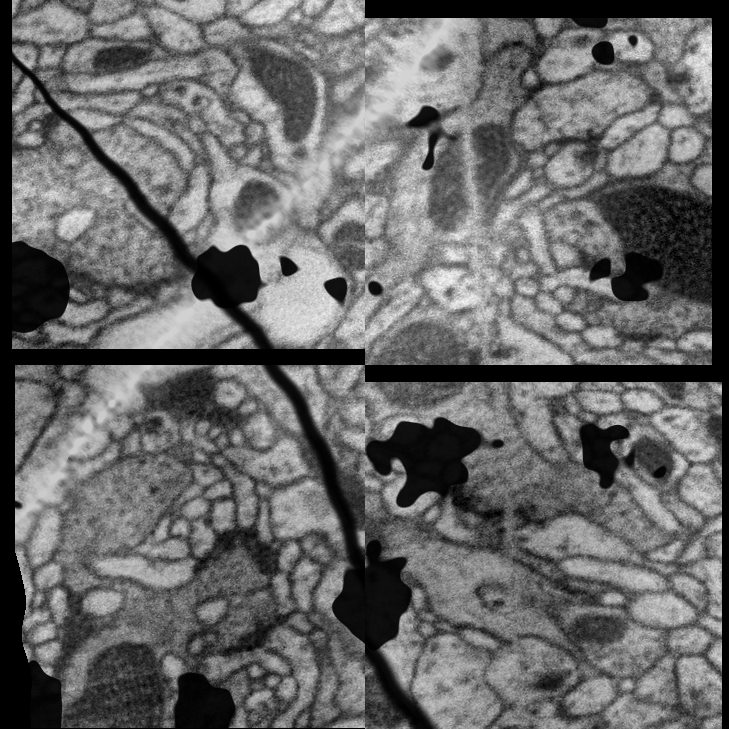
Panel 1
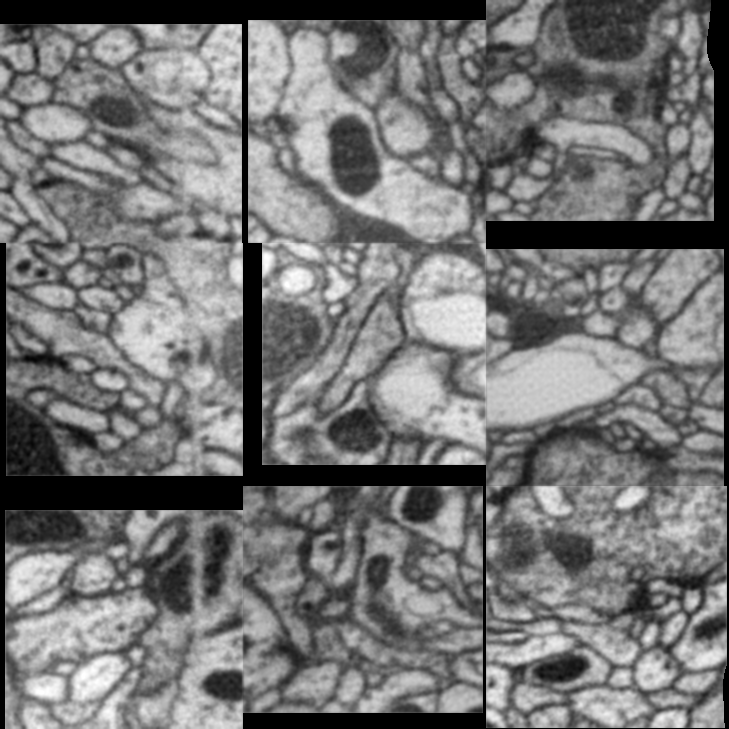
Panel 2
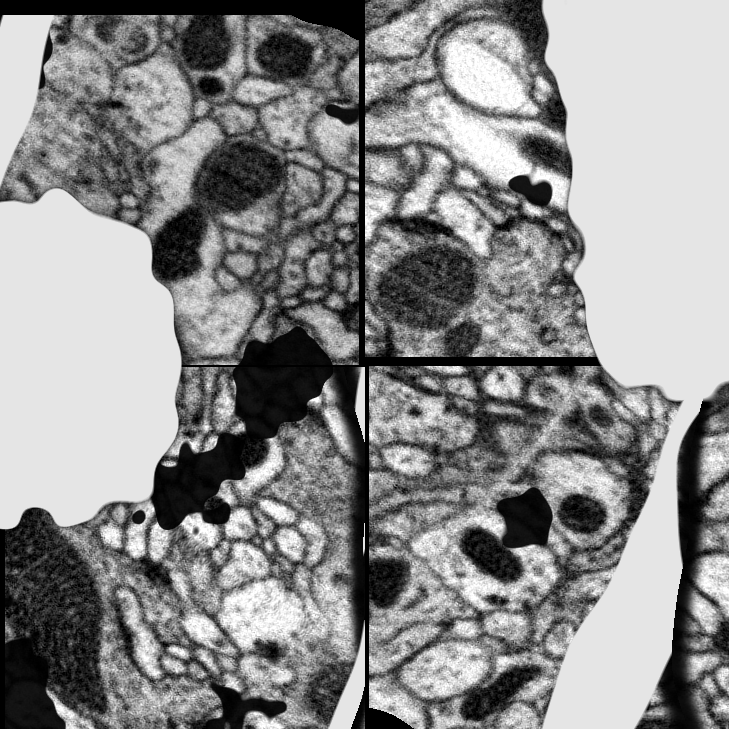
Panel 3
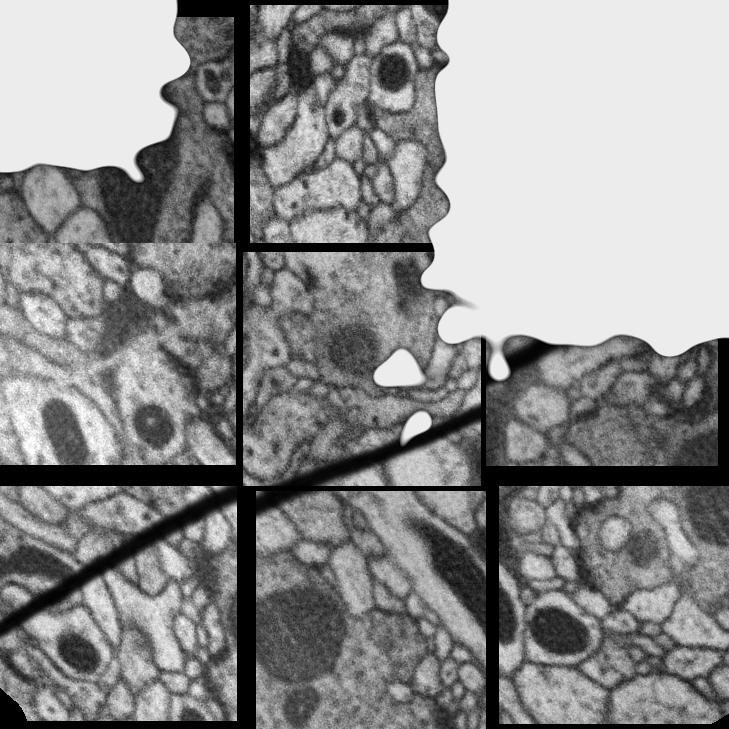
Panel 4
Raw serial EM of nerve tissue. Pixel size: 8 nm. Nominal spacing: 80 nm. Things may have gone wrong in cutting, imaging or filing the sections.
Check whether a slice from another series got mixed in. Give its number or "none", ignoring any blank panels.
none

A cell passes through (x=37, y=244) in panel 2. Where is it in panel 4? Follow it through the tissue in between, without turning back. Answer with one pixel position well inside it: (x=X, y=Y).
(x=391, y=72)

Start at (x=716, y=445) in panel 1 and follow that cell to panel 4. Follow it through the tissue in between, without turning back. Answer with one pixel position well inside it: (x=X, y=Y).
(x=352, y=89)

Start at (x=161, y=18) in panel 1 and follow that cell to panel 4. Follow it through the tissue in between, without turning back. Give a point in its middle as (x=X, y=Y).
(x=154, y=618)

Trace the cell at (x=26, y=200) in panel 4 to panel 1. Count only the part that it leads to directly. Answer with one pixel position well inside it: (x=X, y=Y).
(x=686, y=144)

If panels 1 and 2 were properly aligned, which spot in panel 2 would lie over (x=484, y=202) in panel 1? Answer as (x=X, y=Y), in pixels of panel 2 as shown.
(x=185, y=541)

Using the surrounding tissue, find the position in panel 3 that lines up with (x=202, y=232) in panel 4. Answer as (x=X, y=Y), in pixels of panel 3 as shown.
(x=144, y=648)

